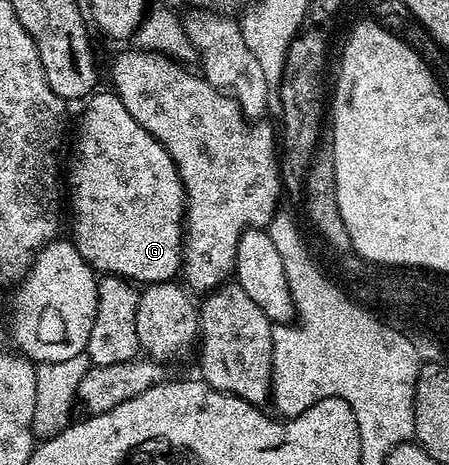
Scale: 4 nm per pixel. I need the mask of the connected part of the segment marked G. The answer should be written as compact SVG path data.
M93 91L83 105L72 161L66 164L66 192L72 195L72 245L97 273L121 276L140 286L172 280L182 268L184 242L186 201L180 175L163 146L130 118L130 110L122 106L115 91L100 91Z

